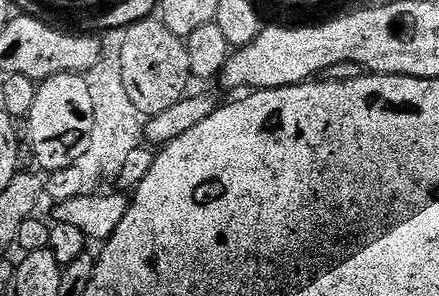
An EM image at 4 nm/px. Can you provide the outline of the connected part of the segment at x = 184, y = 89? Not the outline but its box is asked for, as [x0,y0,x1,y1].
[119,19,194,119]

